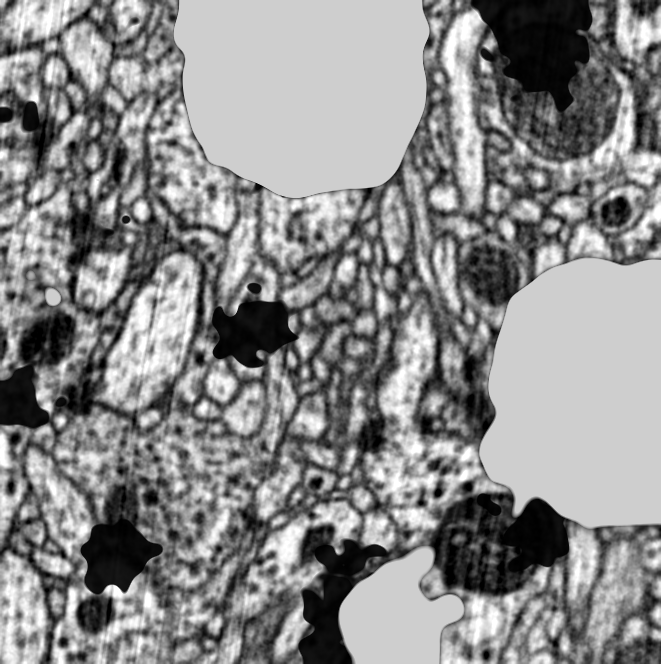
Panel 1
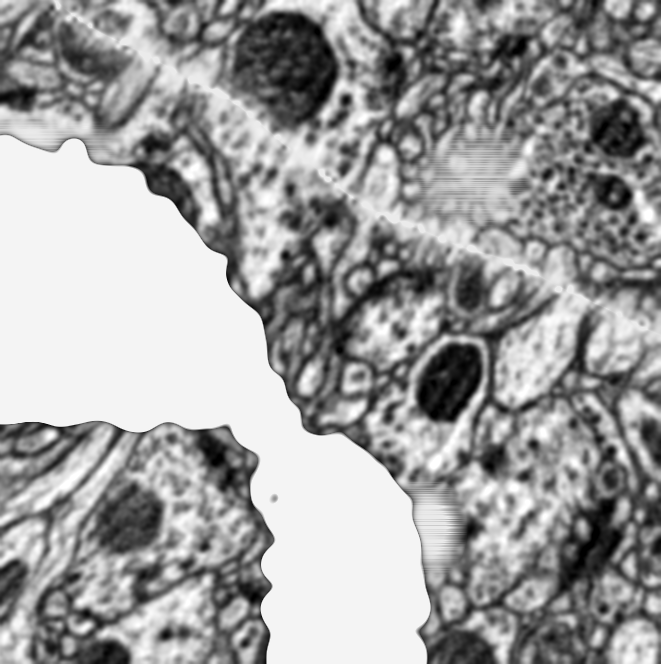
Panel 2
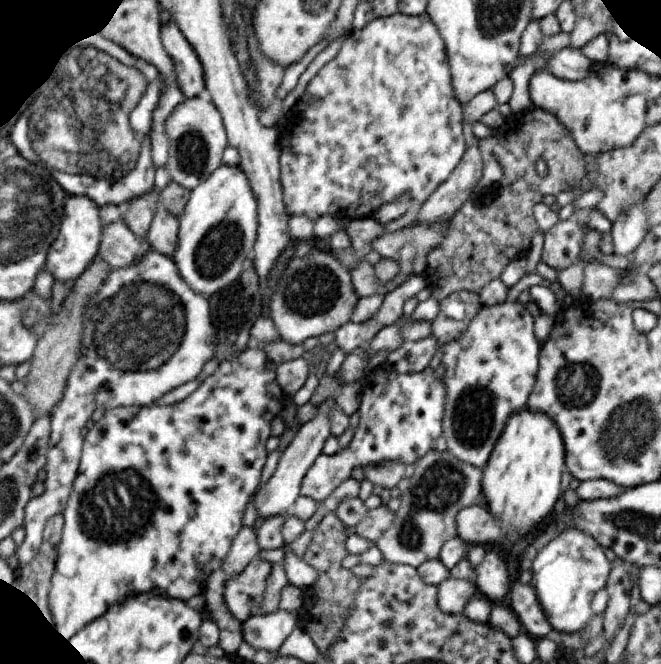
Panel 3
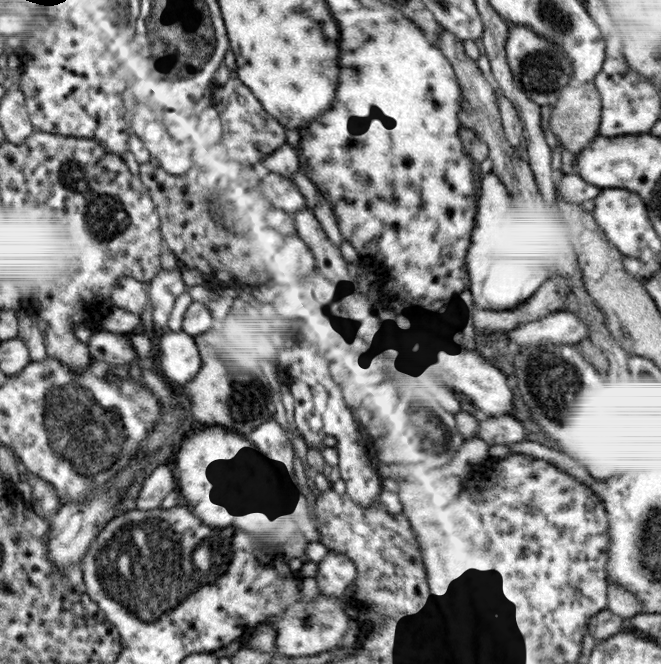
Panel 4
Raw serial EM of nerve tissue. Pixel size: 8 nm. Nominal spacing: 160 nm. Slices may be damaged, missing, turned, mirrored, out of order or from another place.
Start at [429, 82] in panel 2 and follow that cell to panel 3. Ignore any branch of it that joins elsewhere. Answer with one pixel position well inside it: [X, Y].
[245, 546]

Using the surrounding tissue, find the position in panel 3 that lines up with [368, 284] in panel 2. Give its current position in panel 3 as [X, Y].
[350, 428]

